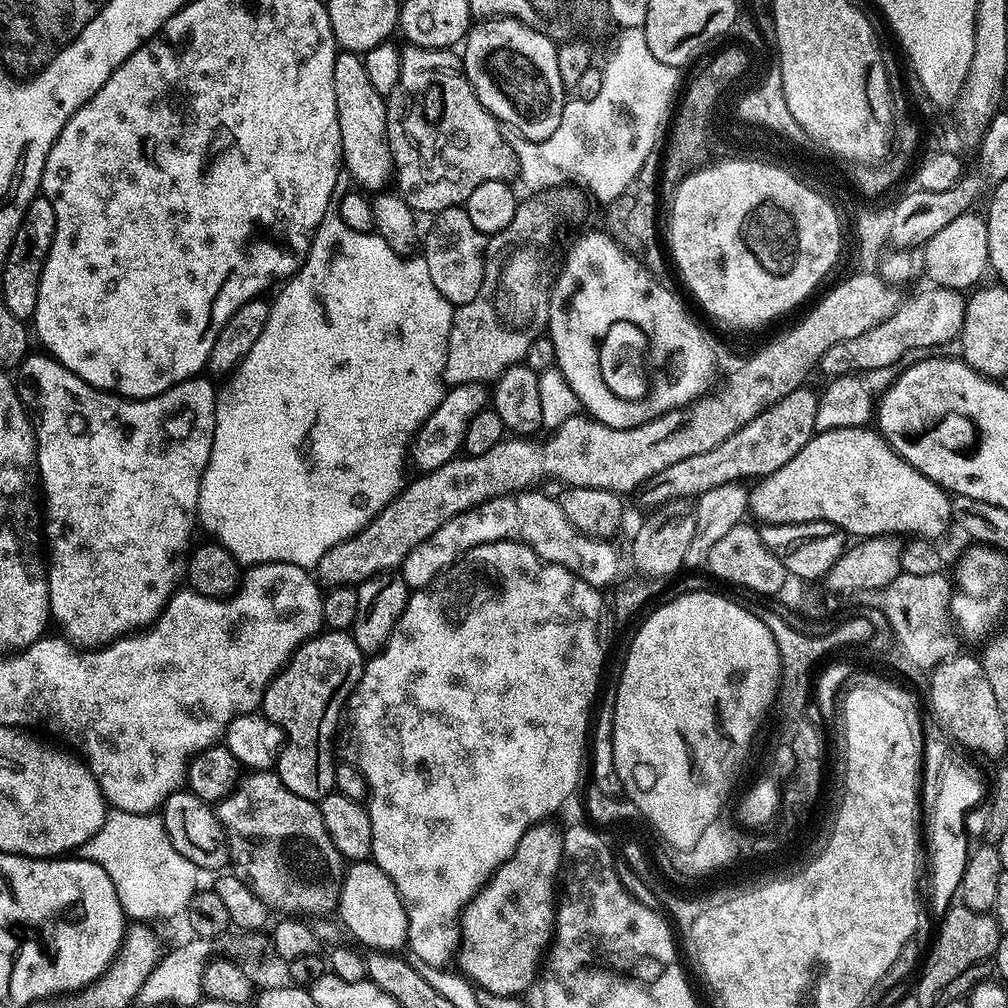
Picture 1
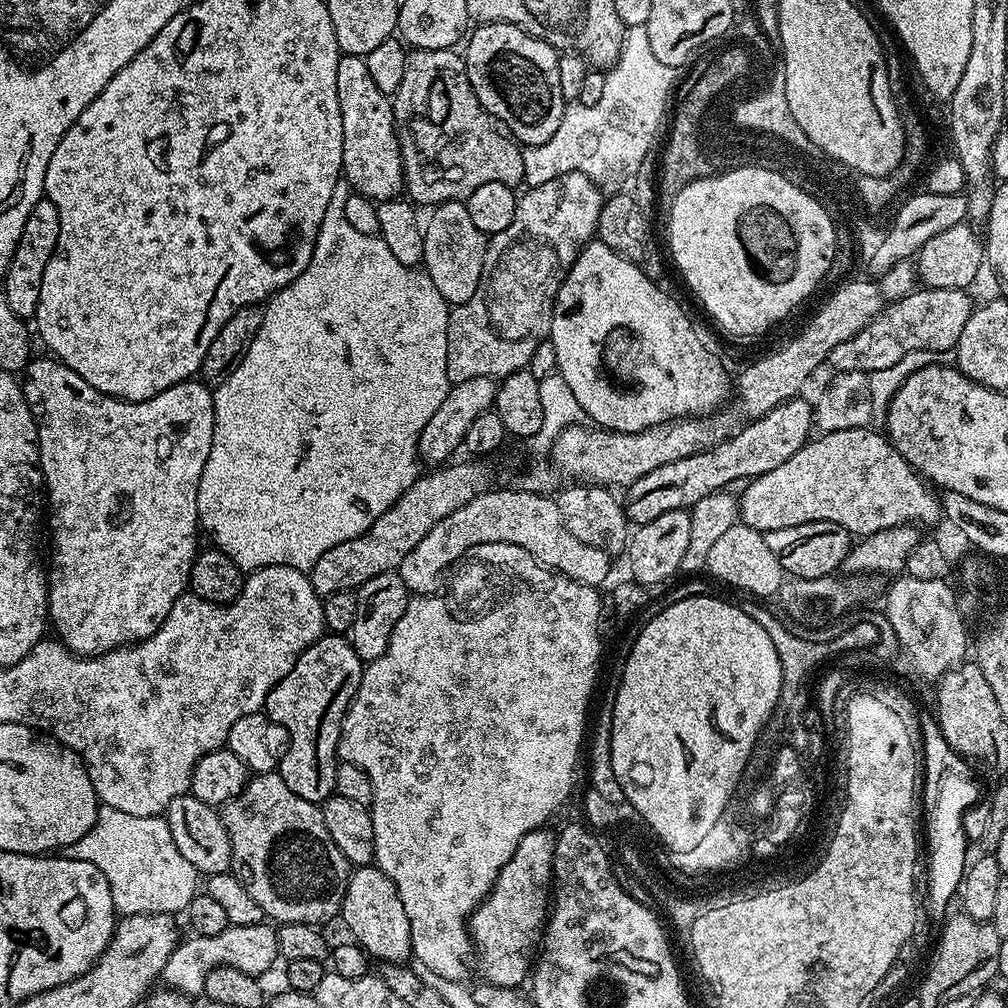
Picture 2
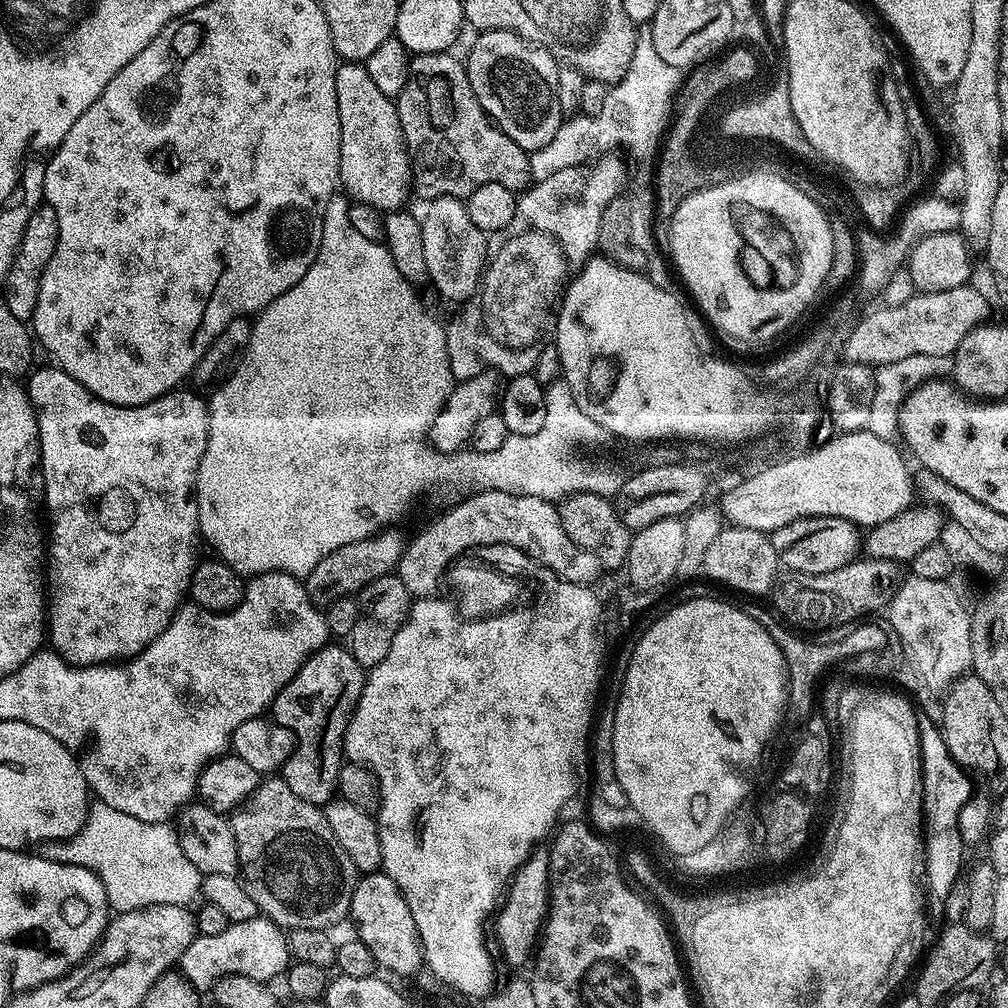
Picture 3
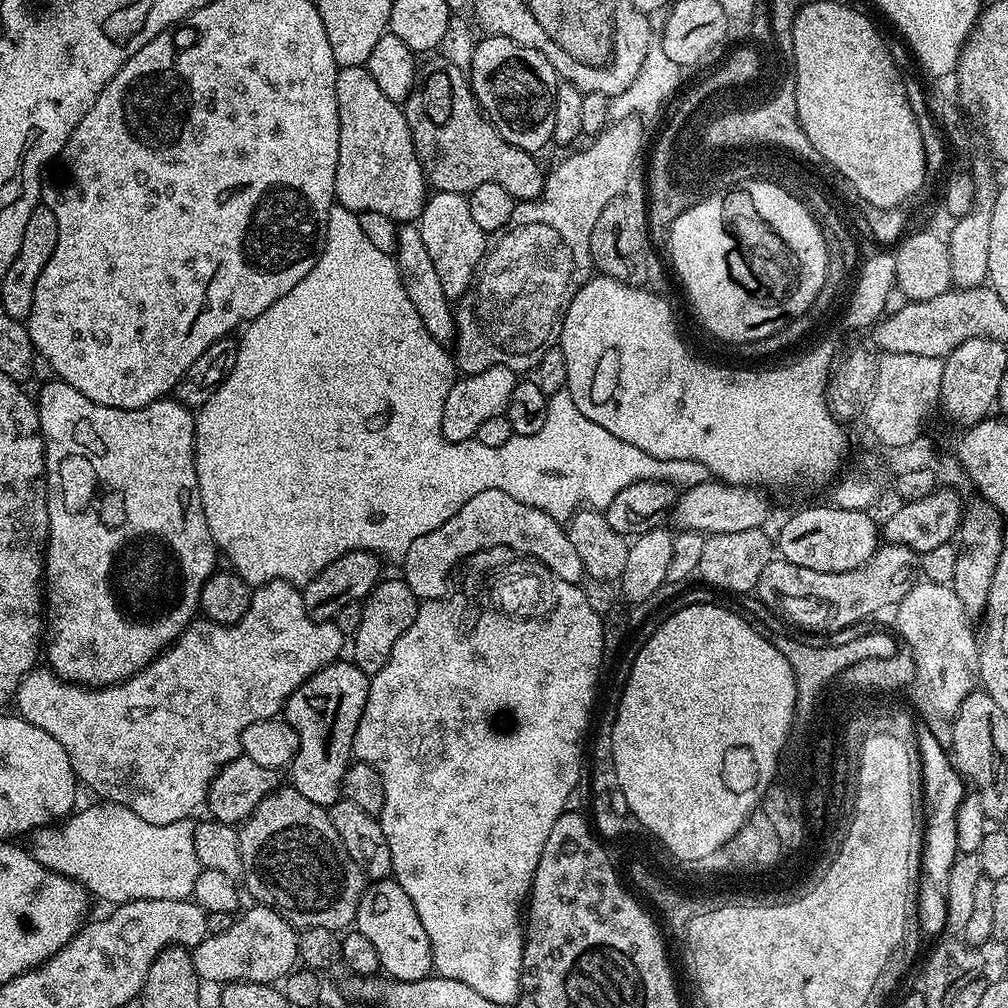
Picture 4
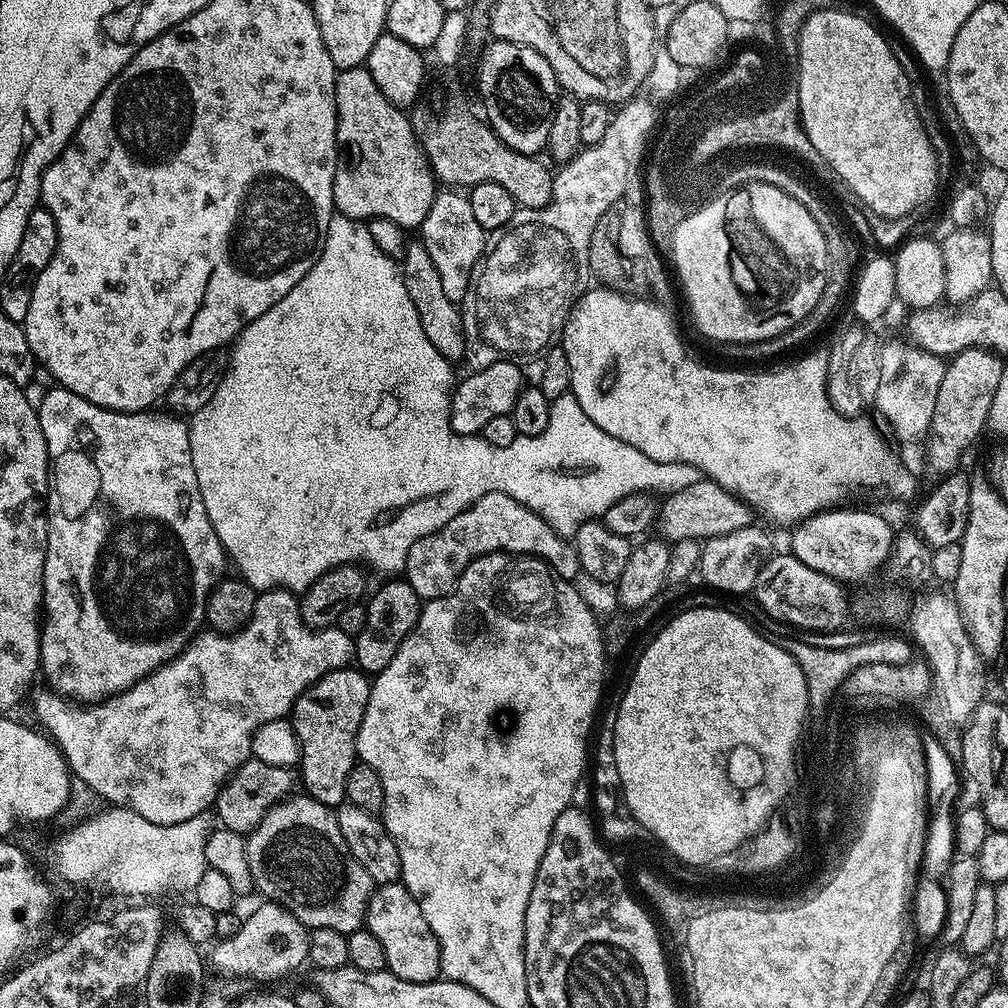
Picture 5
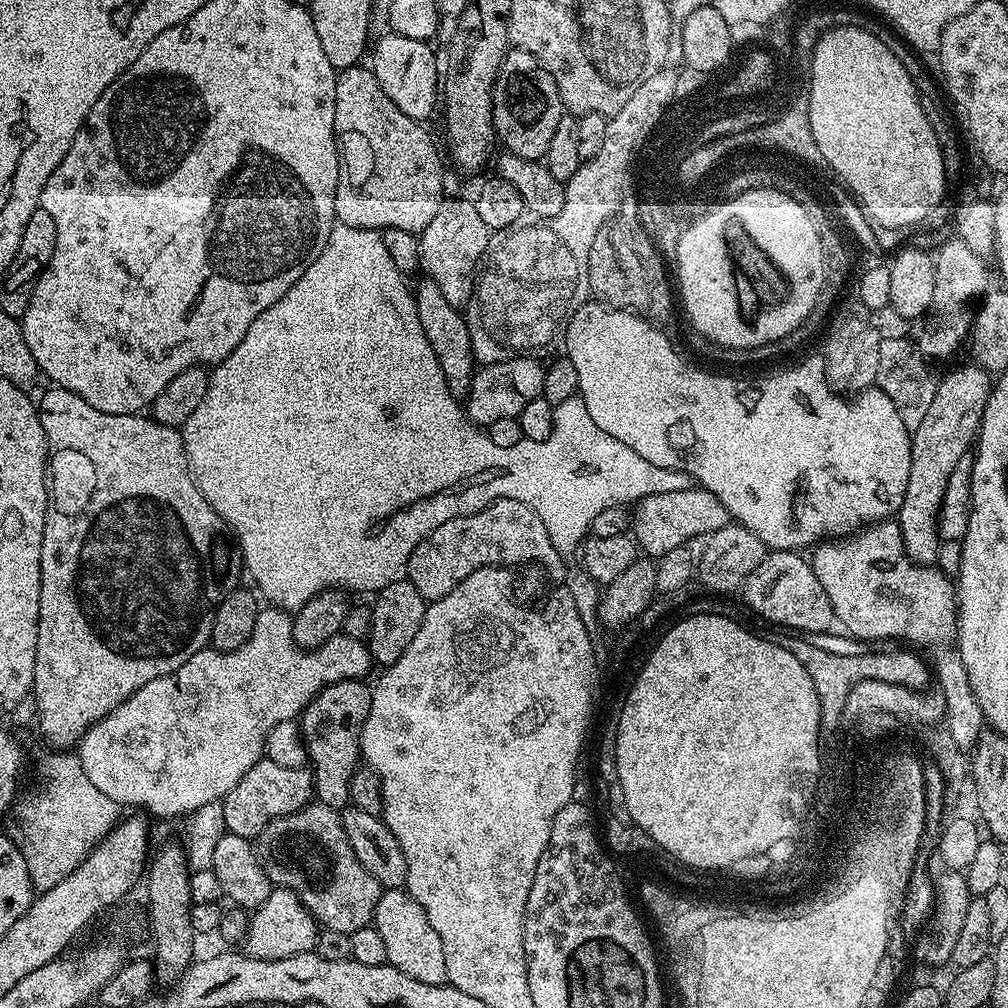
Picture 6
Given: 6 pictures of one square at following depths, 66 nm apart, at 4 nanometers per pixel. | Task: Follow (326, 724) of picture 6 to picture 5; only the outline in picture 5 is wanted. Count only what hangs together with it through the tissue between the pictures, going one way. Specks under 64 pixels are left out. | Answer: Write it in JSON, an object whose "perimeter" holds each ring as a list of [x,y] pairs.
{"perimeter":[[[339,668],[304,691],[290,713],[292,728],[300,743],[298,776],[304,779],[303,791],[333,810],[345,803],[346,774],[350,774],[358,762],[356,739],[371,689],[369,677],[359,668]]]}

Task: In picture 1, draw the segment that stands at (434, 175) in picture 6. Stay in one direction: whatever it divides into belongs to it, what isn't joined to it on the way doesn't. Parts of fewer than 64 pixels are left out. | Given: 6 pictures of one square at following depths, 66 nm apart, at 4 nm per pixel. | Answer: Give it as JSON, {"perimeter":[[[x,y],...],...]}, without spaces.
{"perimeter":[[[341,51],[334,62],[334,98],[338,106],[338,130],[342,138],[343,167],[364,190],[380,190],[393,179],[392,151],[388,145],[388,105],[374,90],[363,59],[357,53]]]}

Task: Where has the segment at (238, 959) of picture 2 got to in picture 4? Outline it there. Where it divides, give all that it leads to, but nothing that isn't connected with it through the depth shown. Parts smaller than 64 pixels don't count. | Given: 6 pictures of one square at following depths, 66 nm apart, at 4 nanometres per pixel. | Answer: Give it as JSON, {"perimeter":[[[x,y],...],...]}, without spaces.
{"perimeter":[[[267,904],[251,907],[245,907],[233,919],[230,930],[209,934],[197,948],[191,949],[194,968],[201,981],[208,983],[209,980],[215,986],[242,980],[275,985],[297,967],[300,938],[294,925],[284,917],[283,912]]]}

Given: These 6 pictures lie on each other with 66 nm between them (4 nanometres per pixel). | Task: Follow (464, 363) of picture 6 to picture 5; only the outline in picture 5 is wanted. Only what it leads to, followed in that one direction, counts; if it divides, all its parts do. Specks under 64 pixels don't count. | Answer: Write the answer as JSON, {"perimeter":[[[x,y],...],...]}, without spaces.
{"perimeter":[[[419,242],[409,243],[399,265],[402,278],[406,282],[406,294],[410,294],[410,302],[414,302],[414,310],[418,310],[418,322],[422,322],[422,330],[426,333],[426,338],[430,338],[434,350],[438,350],[442,358],[450,362],[463,361],[466,334],[462,322],[461,305],[455,300],[446,298],[438,269],[435,268],[434,261],[430,259],[430,254],[426,254],[424,245]]]}

